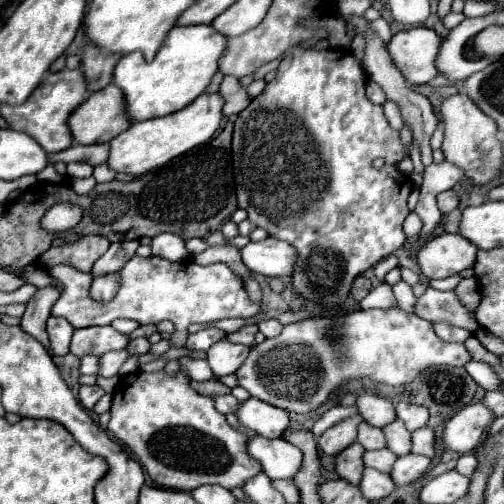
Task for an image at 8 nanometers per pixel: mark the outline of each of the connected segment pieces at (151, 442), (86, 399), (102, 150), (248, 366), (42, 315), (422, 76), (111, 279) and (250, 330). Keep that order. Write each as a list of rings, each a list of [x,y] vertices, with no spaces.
[[[162,369],[154,373],[136,371],[120,377],[112,397],[108,431],[126,443],[150,479],[162,489],[194,491],[200,485],[222,485],[226,489],[236,489],[244,487],[244,481],[262,473],[260,463],[254,457],[248,457],[248,437],[234,431],[226,423],[226,417],[216,411],[212,397],[200,395],[190,387],[190,377],[184,369],[178,369],[172,375]]]
[[[82,385],[82,387],[80,387],[80,393],[78,393],[78,401],[80,401],[86,409],[92,409],[102,395],[104,395],[104,389],[102,389],[100,385]]]
[[[102,143],[102,145],[72,145],[60,153],[54,153],[52,161],[86,161],[90,165],[100,165],[108,161],[108,153],[110,153],[110,143]]]
[[[392,307],[392,309],[360,309],[338,321],[306,319],[300,323],[286,325],[278,337],[254,345],[248,359],[236,371],[236,375],[238,385],[244,387],[252,397],[266,401],[274,407],[280,407],[288,413],[310,413],[316,407],[320,407],[340,383],[356,377],[370,377],[378,383],[396,387],[414,381],[414,377],[428,365],[464,367],[468,361],[472,361],[472,355],[468,353],[464,343],[444,343],[440,341],[440,337],[436,337],[430,321],[420,319],[414,313],[406,313],[398,307],[396,309]]]
[[[48,285],[44,289],[38,289],[34,297],[28,301],[26,313],[22,317],[22,329],[36,337],[46,349],[48,349],[48,335],[46,335],[46,319],[50,317],[52,305],[58,301],[60,289],[54,285]]]
[[[410,27],[392,35],[386,49],[392,63],[400,69],[410,85],[424,85],[438,75],[434,57],[440,47],[440,37],[428,27]]]
[[[110,273],[104,277],[96,277],[90,293],[96,301],[110,301],[116,295],[116,289],[120,289],[120,277],[116,277],[116,273]]]
[[[248,325],[248,327],[242,327],[240,331],[236,333],[230,333],[228,335],[228,341],[232,343],[242,343],[242,345],[254,345],[254,335],[258,333],[258,325]]]

